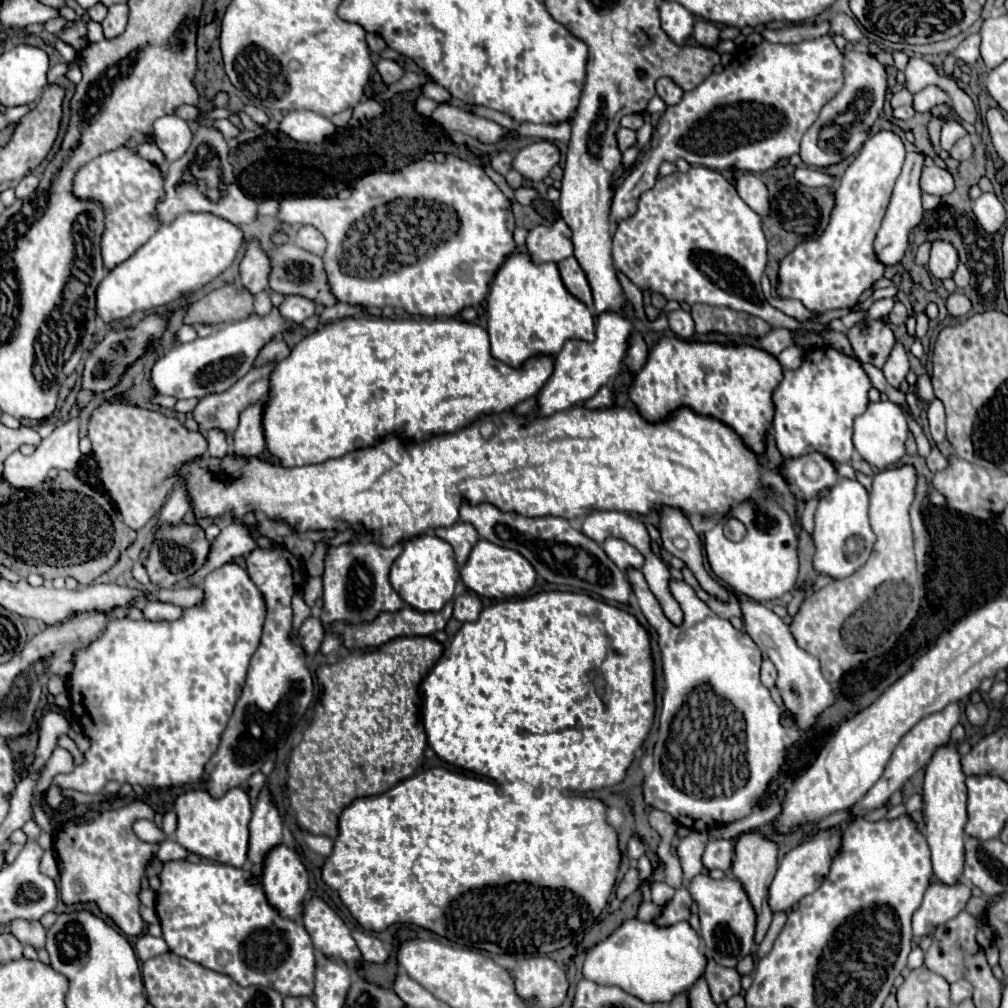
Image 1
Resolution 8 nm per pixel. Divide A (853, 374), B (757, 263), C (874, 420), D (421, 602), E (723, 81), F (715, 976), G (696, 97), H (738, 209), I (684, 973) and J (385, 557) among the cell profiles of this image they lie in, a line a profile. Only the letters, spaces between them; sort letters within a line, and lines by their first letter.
A
B H
C
D
E G
F
I
J

